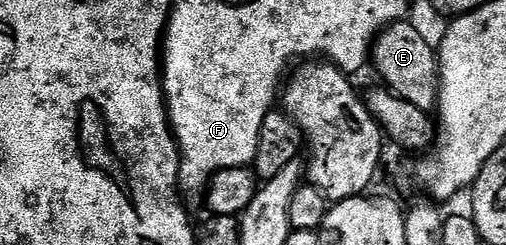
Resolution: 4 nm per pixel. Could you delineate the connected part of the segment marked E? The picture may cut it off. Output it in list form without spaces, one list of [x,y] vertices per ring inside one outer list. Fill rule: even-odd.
[[[396,21],[383,28],[375,36],[375,42],[372,46],[369,56],[370,62],[375,63],[375,71],[380,75],[382,86],[388,91],[393,92],[397,97],[409,101],[409,105],[417,105],[417,109],[428,113],[436,110],[439,102],[439,63],[437,60],[437,51],[434,46],[427,44],[427,39],[408,21]]]

